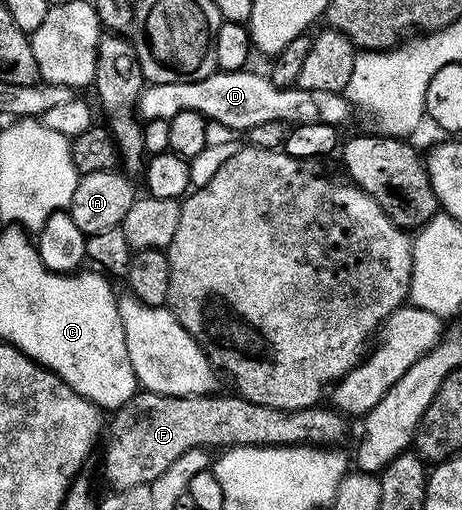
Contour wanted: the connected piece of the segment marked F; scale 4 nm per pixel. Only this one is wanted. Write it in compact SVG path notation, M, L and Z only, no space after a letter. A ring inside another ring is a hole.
M150 392L132 393L131 399L114 411L107 451L103 454L103 474L111 488L128 490L134 486L150 486L185 452L199 447L335 444L343 434L344 415L331 408L323 410L322 405L307 410L274 410L253 404L231 392L218 394L165 396Z

